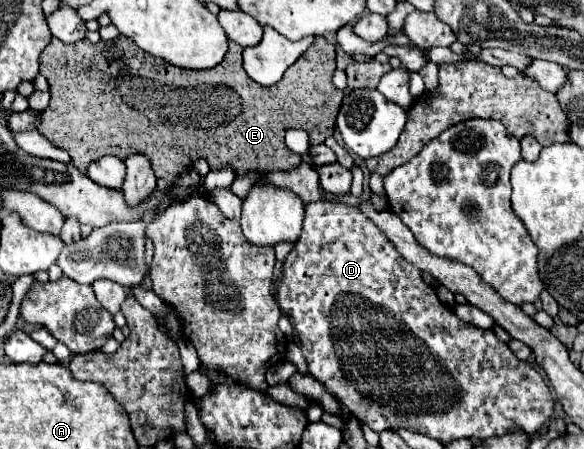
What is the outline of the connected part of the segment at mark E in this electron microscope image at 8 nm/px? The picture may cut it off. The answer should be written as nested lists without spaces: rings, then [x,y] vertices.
[[[125,36],[109,42],[101,40],[99,44],[91,44],[89,40],[63,44],[53,38],[39,58],[41,74],[51,86],[51,102],[49,108],[41,112],[41,124],[37,130],[49,142],[67,150],[73,158],[73,166],[81,172],[85,172],[87,166],[101,156],[117,156],[125,160],[127,156],[141,152],[149,156],[153,164],[159,190],[169,188],[177,180],[181,168],[191,166],[199,158],[207,158],[211,170],[219,170],[229,164],[235,168],[237,176],[245,176],[249,170],[291,170],[301,164],[301,156],[287,148],[285,130],[305,130],[311,144],[325,142],[335,130],[335,118],[343,100],[343,92],[331,82],[335,72],[335,46],[323,36],[317,36],[309,52],[305,52],[305,56],[301,56],[301,60],[297,60],[297,64],[293,64],[293,68],[289,68],[289,72],[285,72],[281,82],[273,88],[259,86],[243,72],[241,52],[243,48],[239,44],[229,42],[229,50],[221,66],[211,70],[187,70],[165,62],[157,66],[159,60],[151,58],[141,48],[133,48],[133,40]]]

